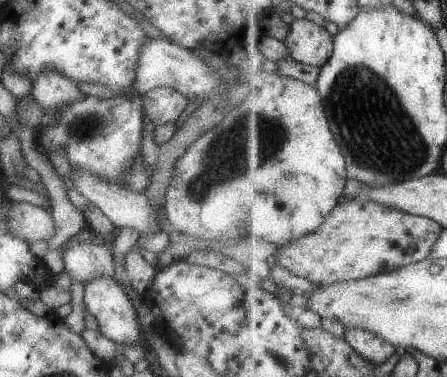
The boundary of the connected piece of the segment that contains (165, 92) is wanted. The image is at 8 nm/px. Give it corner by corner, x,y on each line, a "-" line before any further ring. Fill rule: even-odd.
155,88
142,93
144,113
157,126
175,124
189,99
173,88

